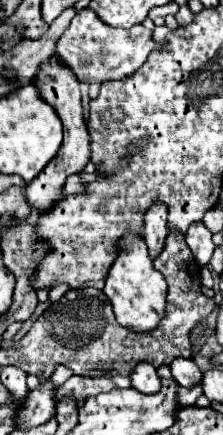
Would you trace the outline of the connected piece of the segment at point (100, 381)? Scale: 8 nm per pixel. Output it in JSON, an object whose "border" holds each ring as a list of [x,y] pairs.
{"border":[[[74,375],[70,377],[60,389],[58,389],[58,399],[62,399],[68,393],[74,393],[76,401],[84,401],[92,395],[98,395],[102,391],[112,391],[112,389],[128,389],[132,387],[130,377],[112,377],[112,379],[104,379],[104,377],[82,377],[82,375]]]}

